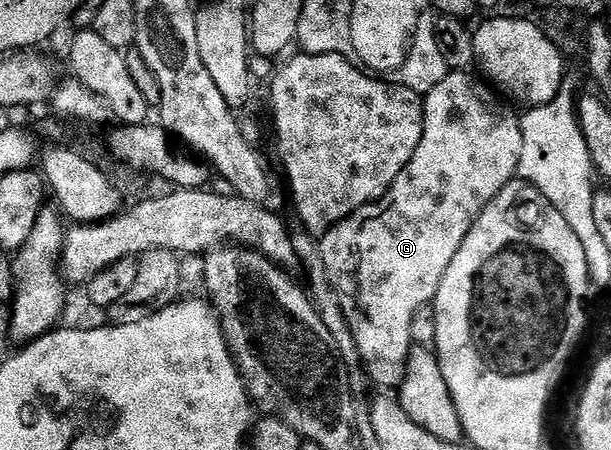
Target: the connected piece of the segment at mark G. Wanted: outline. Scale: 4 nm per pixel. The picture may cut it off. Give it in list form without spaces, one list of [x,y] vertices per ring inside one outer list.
[[[463,70],[448,71],[445,79],[437,86],[433,86],[431,92],[426,93],[423,102],[423,137],[417,146],[417,154],[413,154],[409,166],[405,166],[405,170],[401,170],[401,174],[397,174],[390,190],[375,203],[366,204],[364,208],[358,208],[352,216],[346,216],[340,224],[333,225],[321,237],[321,255],[324,264],[332,273],[340,272],[347,279],[347,292],[340,291],[338,297],[339,303],[343,306],[343,315],[346,316],[347,323],[351,325],[351,335],[355,338],[358,355],[361,360],[363,356],[364,362],[367,363],[367,368],[371,371],[372,382],[380,384],[383,387],[380,389],[383,390],[398,389],[399,383],[405,378],[407,358],[413,347],[411,343],[413,314],[417,314],[417,310],[428,307],[434,301],[437,290],[441,286],[441,278],[445,278],[445,270],[449,270],[457,250],[461,250],[461,242],[465,242],[469,230],[475,225],[475,219],[483,213],[483,208],[506,184],[510,184],[516,179],[519,171],[521,126],[519,125],[518,113],[515,114],[484,79],[480,77],[474,79],[467,75],[471,74]]]

